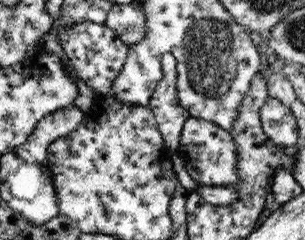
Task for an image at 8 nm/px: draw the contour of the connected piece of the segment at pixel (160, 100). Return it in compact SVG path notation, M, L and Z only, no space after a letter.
M173 54L162 55L162 78L155 86L147 105L155 116L164 145L169 150L175 151L180 146L183 124L190 118L190 113L182 106L178 98L176 63L177 60Z

